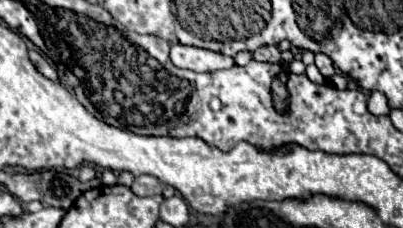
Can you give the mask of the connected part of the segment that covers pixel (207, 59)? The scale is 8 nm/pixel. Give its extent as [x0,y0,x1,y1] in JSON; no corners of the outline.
[171,45,235,73]

